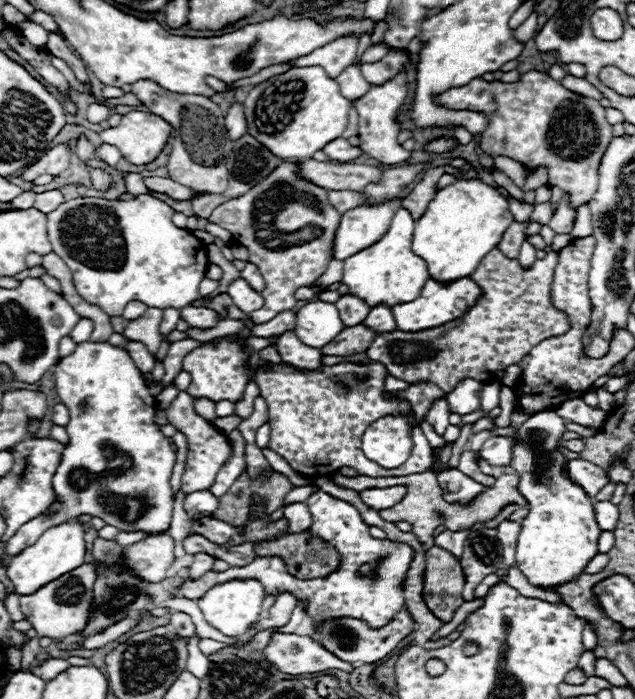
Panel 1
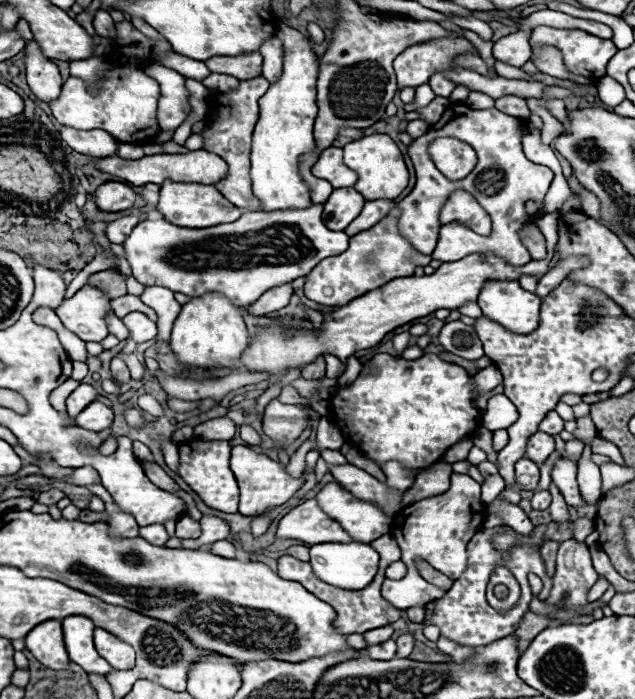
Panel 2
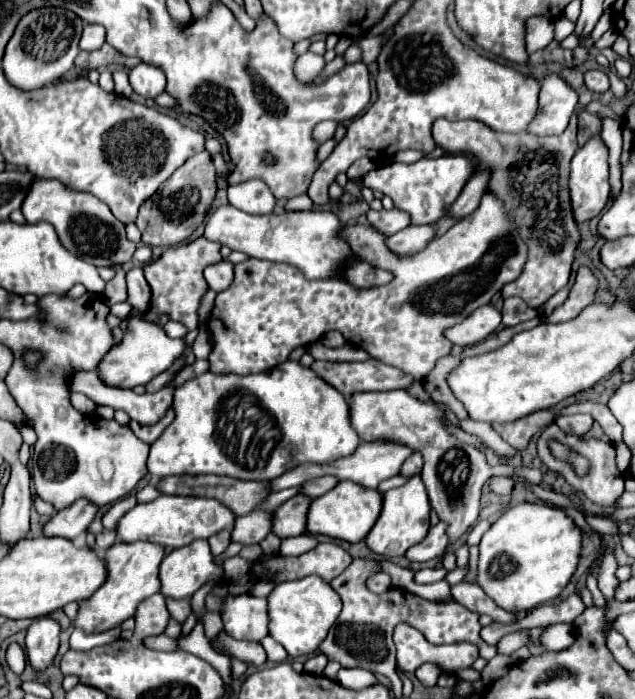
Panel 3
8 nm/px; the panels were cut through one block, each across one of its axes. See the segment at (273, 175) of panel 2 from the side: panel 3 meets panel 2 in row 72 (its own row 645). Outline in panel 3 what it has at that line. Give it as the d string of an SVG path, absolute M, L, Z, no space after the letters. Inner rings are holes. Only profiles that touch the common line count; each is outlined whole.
M306 576L292 582L282 582L268 594L266 600L268 600L268 616L270 616L268 634L278 644L284 646L290 658L312 654L326 638L330 626L334 624L334 620L342 610L340 596L320 576Z

